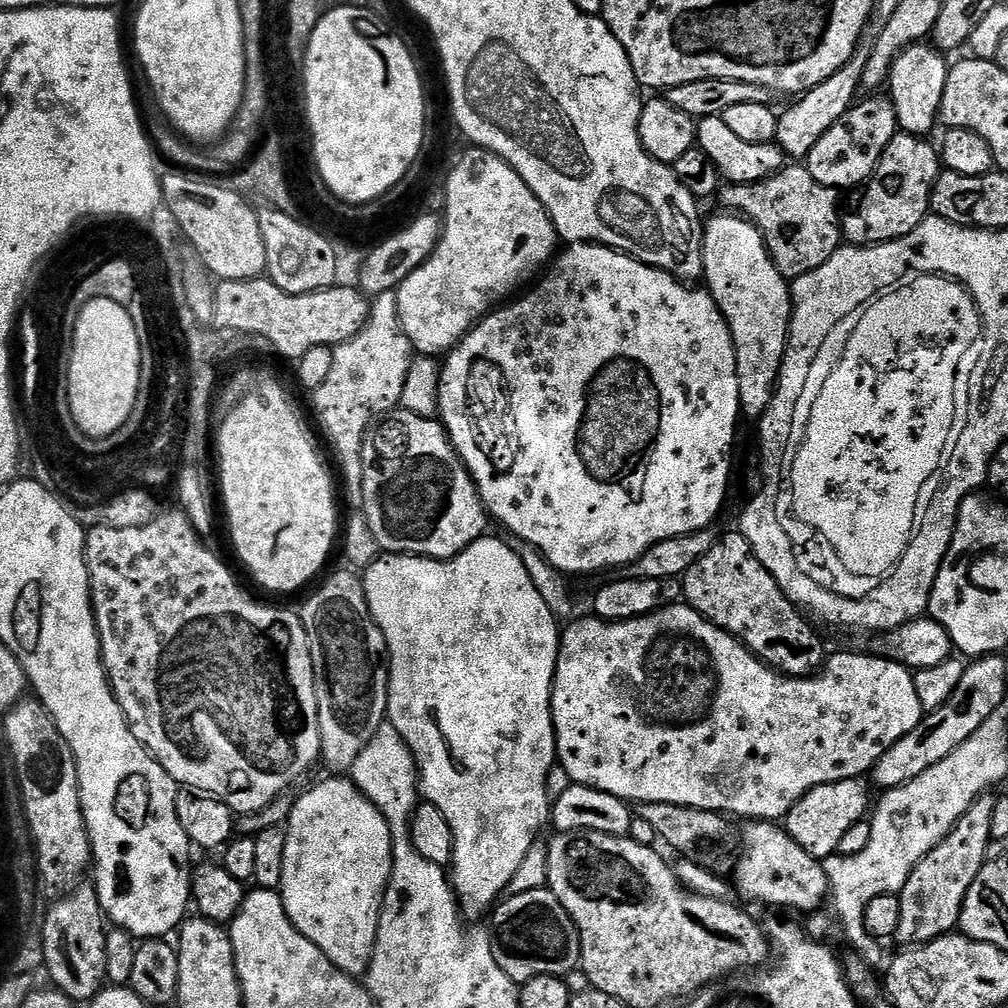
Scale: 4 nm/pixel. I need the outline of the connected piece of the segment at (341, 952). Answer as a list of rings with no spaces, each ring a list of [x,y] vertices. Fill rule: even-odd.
[[[351,779],[324,780],[309,792],[295,797],[286,821],[286,858],[282,862],[282,882],[278,889],[290,922],[338,970],[360,978],[368,971],[380,925],[380,908],[392,873],[392,835],[386,818],[352,783]]]

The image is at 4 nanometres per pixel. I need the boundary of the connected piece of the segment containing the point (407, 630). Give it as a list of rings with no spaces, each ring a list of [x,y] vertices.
[[[485,534],[450,560],[431,560],[429,556],[384,554],[363,569],[362,583],[368,599],[372,621],[384,632],[388,643],[390,667],[388,670],[387,719],[402,734],[406,746],[416,759],[418,784],[427,803],[446,814],[450,830],[454,834],[454,850],[450,865],[450,883],[456,894],[461,913],[465,917],[487,913],[508,892],[508,883],[518,874],[522,858],[530,854],[530,846],[537,843],[540,827],[550,820],[550,803],[547,798],[547,775],[556,759],[556,731],[552,721],[552,680],[556,676],[556,659],[560,649],[561,625],[550,606],[542,602],[542,594],[534,586],[522,558],[507,539],[499,540],[493,534]]]

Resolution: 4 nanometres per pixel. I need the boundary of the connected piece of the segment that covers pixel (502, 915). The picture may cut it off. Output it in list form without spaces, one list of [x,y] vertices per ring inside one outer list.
[[[545,886],[511,894],[495,905],[491,916],[494,962],[518,986],[530,982],[530,978],[563,978],[580,967],[580,932],[551,888]]]

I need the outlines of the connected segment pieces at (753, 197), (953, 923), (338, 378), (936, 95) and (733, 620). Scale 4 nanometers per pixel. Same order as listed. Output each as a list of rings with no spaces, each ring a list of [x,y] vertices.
[[[785,166],[770,178],[759,180],[753,184],[728,184],[719,193],[718,200],[725,204],[725,209],[748,219],[757,230],[764,235],[764,245],[768,248],[774,266],[791,282],[799,276],[810,274],[810,270],[818,270],[842,246],[842,196],[837,189],[822,186],[822,182],[814,182],[814,178],[804,166]]]
[[[992,794],[978,797],[970,810],[958,818],[952,833],[942,838],[942,842],[938,842],[938,846],[934,846],[934,850],[930,850],[930,854],[926,854],[918,866],[914,866],[906,886],[898,893],[900,909],[895,943],[900,943],[900,946],[929,944],[931,940],[949,935],[959,925],[966,890],[970,890],[974,878],[978,878],[982,866],[990,856],[990,822],[996,799]]]
[[[383,292],[371,301],[368,320],[364,328],[354,338],[332,348],[334,362],[330,375],[322,386],[314,389],[316,412],[324,423],[326,431],[332,435],[340,468],[344,471],[344,496],[349,509],[356,510],[363,505],[362,498],[362,450],[364,435],[374,421],[391,412],[402,398],[402,386],[406,386],[406,374],[414,359],[414,349],[410,338],[400,329],[398,302],[395,292]]]
[[[921,42],[907,48],[894,62],[892,72],[886,85],[896,111],[896,122],[899,131],[909,132],[911,136],[927,137],[932,127],[937,127],[942,106],[942,90],[946,90],[946,78],[950,67],[935,47]]]
[[[739,530],[721,535],[716,544],[710,546],[710,550],[706,550],[706,554],[702,554],[702,558],[698,558],[698,562],[694,562],[690,570],[684,572],[682,596],[694,611],[735,636],[763,664],[776,672],[781,672],[784,676],[811,676],[824,667],[824,644],[812,633],[812,628],[808,625],[809,617],[782,591],[775,578],[766,570],[766,566],[762,566],[762,562],[756,557],[748,539]]]

